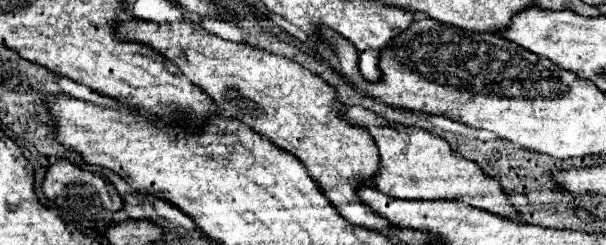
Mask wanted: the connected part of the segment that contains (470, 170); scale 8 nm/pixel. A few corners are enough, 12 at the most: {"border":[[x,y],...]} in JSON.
{"border":[[362,106],[380,170],[370,184],[404,200],[462,200],[520,220],[474,160],[416,126]]}

